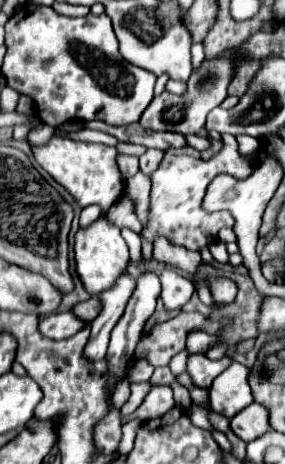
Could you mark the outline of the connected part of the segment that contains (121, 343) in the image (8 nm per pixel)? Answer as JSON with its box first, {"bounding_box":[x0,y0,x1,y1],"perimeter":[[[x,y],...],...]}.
{"bounding_box":[107,273,159,377],"perimeter":[[[143,273],[137,277],[137,289],[127,303],[123,319],[119,319],[119,323],[111,331],[111,343],[107,349],[107,363],[115,377],[123,377],[129,373],[131,353],[135,349],[135,343],[139,341],[145,321],[155,311],[159,291],[159,275]]]}

